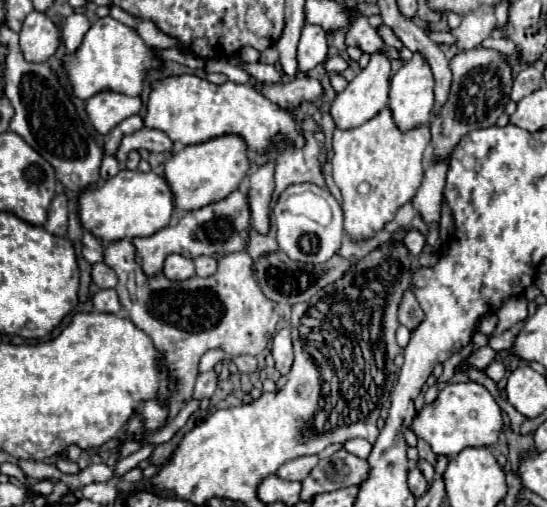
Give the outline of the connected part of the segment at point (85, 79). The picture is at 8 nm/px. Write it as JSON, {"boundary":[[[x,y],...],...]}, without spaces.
{"boundary":[[[104,16],[90,26],[90,30],[82,38],[82,44],[62,58],[62,66],[70,76],[72,94],[78,100],[88,100],[104,90],[128,96],[140,96],[142,74],[154,66],[160,66],[160,62],[132,28],[124,26],[122,22],[110,16]]]}

